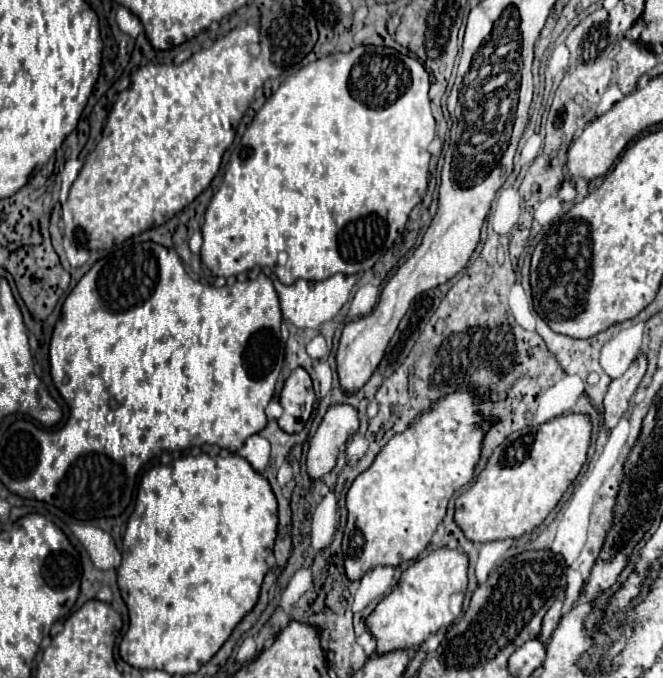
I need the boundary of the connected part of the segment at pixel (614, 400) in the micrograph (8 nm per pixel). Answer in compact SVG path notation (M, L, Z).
M640 354L630 368L624 372L624 376L612 380L612 384L608 386L606 398L604 398L604 426L606 428L614 428L618 424L618 420L622 418L622 414L628 410L630 398L636 392L644 372L646 372L646 354Z

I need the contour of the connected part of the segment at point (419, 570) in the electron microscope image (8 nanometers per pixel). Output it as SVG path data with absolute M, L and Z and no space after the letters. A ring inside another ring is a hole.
M438 548L428 556L408 566L396 588L380 600L374 612L366 618L368 630L376 636L376 652L406 648L416 650L430 634L442 626L450 626L460 614L464 594L468 590L468 556L460 550Z

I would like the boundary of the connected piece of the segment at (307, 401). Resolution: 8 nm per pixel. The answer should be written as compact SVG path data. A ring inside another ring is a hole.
M304 368L292 370L280 394L280 404L284 408L284 414L278 418L278 426L288 434L302 432L304 424L312 414L314 400L316 396L310 374Z

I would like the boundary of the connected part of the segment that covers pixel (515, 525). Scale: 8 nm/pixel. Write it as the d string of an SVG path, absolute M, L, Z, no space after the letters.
M568 414L558 416L550 422L540 424L538 428L526 428L514 438L506 438L502 446L494 450L486 468L476 478L476 484L462 492L456 498L456 524L464 530L466 538L472 542L490 542L502 538L518 538L526 532L532 532L544 522L544 518L556 508L562 494L580 474L580 468L586 462L586 454L592 440L592 420L588 414Z

